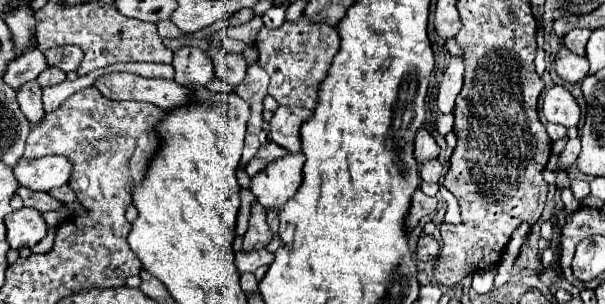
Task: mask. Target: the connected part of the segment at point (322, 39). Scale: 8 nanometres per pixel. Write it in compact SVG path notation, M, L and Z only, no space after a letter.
M299 18L299 22L283 24L277 30L261 28L255 40L259 50L259 64L271 76L269 96L277 100L281 106L305 106L309 110L315 108L319 82L327 76L333 56L339 50L339 34L335 28L311 22L307 18Z

